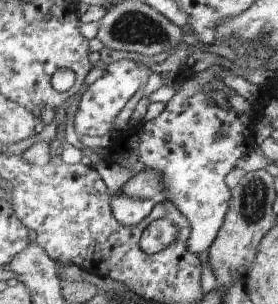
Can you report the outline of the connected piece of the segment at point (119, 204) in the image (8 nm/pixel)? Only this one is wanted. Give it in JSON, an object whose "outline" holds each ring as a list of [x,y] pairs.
{"outline":[[[120,187],[111,197],[112,211],[116,219],[122,225],[137,225],[146,219],[155,205],[158,203],[152,199],[140,199],[140,197],[128,197],[124,195],[124,187]]]}

